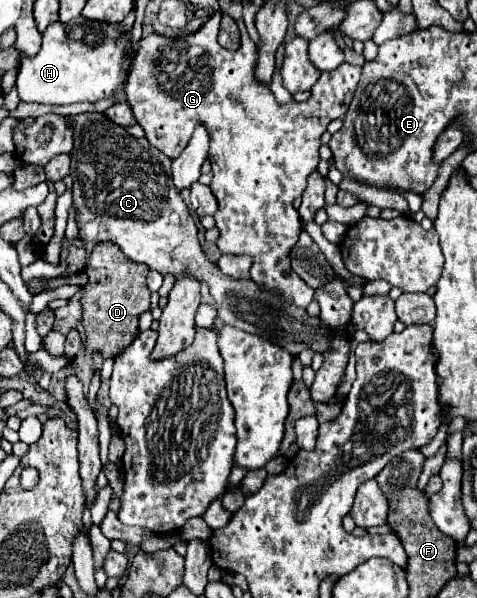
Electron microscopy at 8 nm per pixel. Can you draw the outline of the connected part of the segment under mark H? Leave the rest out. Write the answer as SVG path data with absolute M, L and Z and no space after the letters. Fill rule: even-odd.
M82 16L66 24L60 22L50 24L42 32L40 52L32 58L30 56L22 58L16 78L16 90L22 102L58 106L74 102L96 102L100 98L110 98L116 88L124 88L132 60L128 58L128 51L131 49L129 33L120 33L118 24L90 22ZM89 28L95 32L88 32Z

